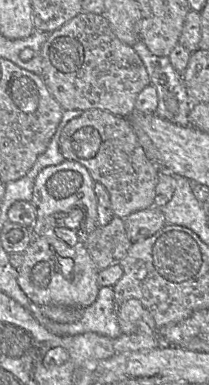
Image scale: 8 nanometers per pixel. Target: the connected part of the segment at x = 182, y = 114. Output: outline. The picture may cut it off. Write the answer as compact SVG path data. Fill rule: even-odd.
M141 39L133 48L146 67L150 83L156 87L158 106L155 114L178 125L189 125L189 111L193 102L187 93L182 73L175 70L168 56L152 54ZM166 97L174 97L178 101L177 113L167 108Z

